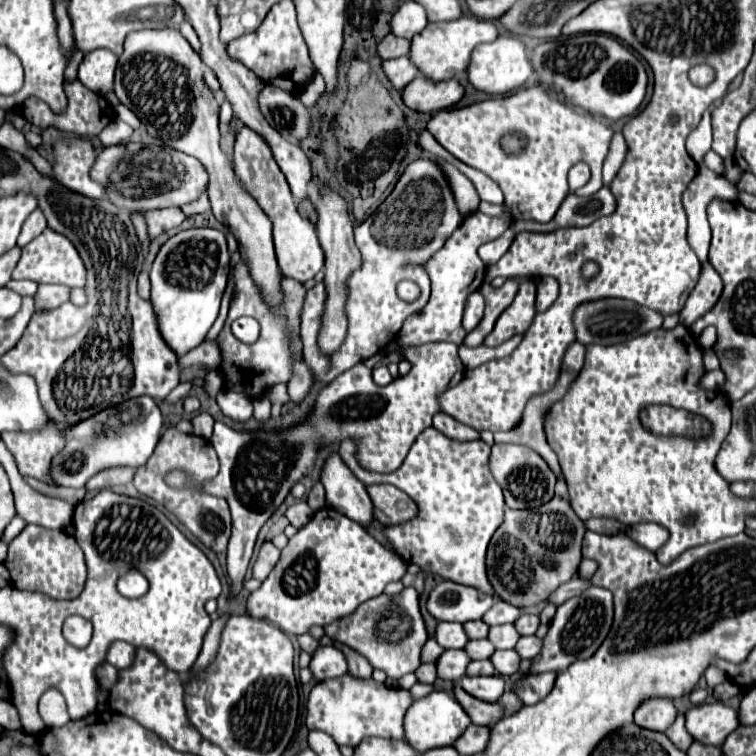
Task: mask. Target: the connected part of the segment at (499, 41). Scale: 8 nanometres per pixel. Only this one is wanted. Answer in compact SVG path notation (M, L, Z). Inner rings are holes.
M501 35L491 43L481 43L473 51L467 71L469 71L469 83L475 89L491 93L491 95L503 95L513 89L519 89L535 73L533 65L529 63L529 53L527 53L525 43L515 35Z

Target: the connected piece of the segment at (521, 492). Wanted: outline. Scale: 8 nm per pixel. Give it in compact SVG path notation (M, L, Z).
M493 445L491 449L491 473L497 479L497 483L503 489L505 503L511 509L533 509L541 507L543 503L553 499L553 489L555 489L555 475L537 455L533 449L523 447L523 445Z

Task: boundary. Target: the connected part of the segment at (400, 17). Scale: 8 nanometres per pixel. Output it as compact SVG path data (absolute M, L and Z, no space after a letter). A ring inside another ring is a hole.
M407 1L403 3L397 13L393 15L391 21L391 31L399 37L407 37L411 39L413 35L417 35L419 31L425 29L425 25L429 23L425 9L417 3L417 1Z

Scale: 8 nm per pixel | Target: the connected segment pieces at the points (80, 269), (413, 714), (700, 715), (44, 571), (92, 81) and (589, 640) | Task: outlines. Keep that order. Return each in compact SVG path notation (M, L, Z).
M45 229L39 237L35 237L23 251L21 259L13 271L13 279L29 279L35 283L61 283L67 287L85 287L87 271L83 259L77 255L77 249L69 239L53 229Z
M433 691L423 699L417 699L407 715L405 715L405 739L411 743L419 753L425 753L435 747L453 745L457 737L463 735L463 731L471 725L469 715L463 711L463 707L457 703L457 699L445 691Z
M723 701L695 705L685 713L687 729L693 739L705 745L721 745L739 727L739 715Z
M27 525L11 543L5 565L11 573L11 581L17 589L43 593L51 599L75 599L85 587L87 567L83 551L73 537L63 531L43 529L37 525Z
M95 49L87 53L79 65L79 81L99 93L107 95L113 89L113 75L117 67L117 55L109 49Z
M591 585L589 591L583 591L577 597L571 597L563 605L557 607L557 613L551 621L549 633L543 639L543 651L533 659L531 673L543 671L565 671L571 663L579 659L589 659L599 645L605 641L613 623L613 595L603 587Z

